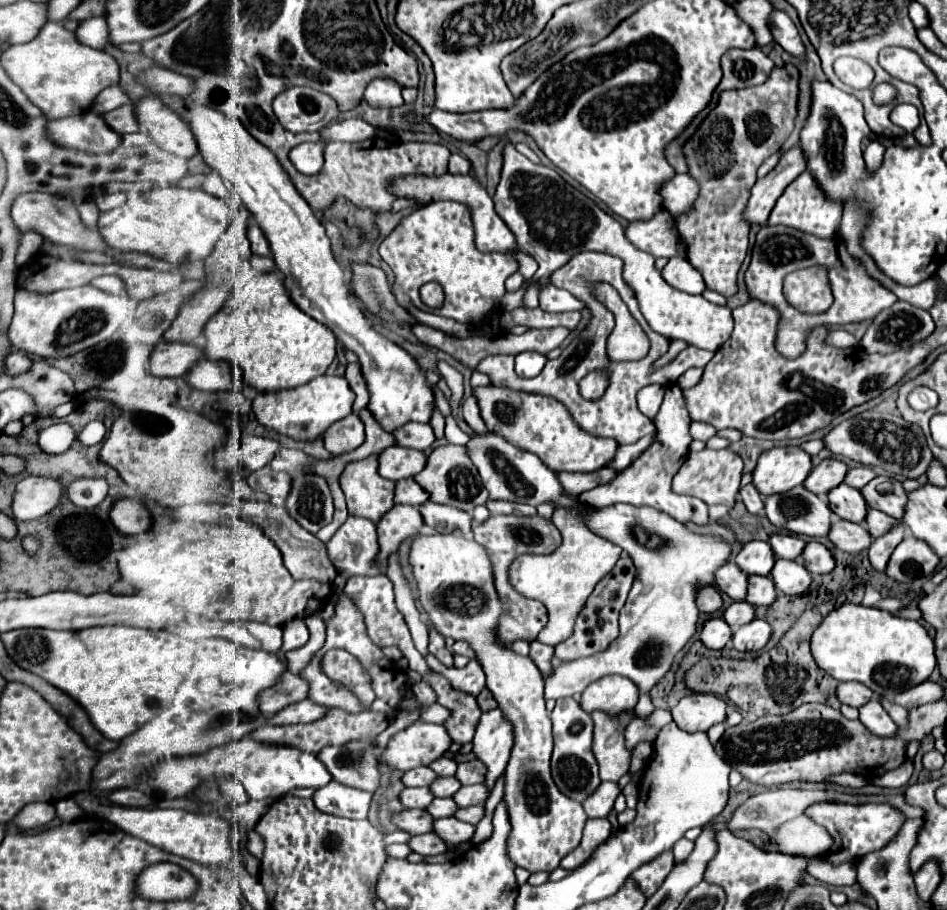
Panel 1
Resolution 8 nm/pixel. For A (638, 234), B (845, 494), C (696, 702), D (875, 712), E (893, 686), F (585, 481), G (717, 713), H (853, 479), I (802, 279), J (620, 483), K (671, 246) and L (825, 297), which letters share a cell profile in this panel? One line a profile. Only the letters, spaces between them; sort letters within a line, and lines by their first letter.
A K
B
C G
D
E
F
H
I L
J

